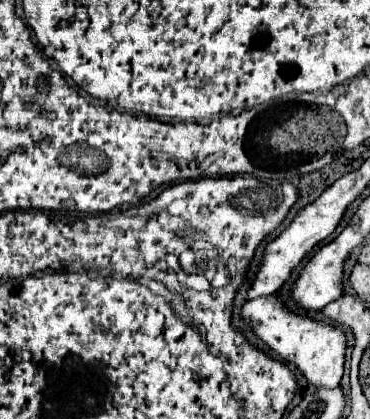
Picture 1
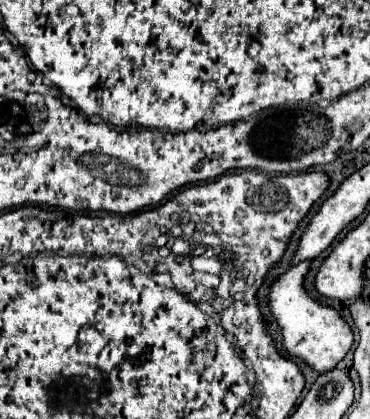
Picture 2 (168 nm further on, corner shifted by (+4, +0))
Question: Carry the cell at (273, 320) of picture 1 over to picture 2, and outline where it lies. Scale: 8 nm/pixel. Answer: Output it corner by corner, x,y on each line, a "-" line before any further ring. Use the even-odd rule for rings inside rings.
309,260
289,268
283,276
279,276
277,282
273,282
267,292
267,306
283,336
283,348
291,356
301,358
315,372
325,374
325,372
335,370
337,364
345,358
345,354
349,352
349,348
353,344
353,332
343,322
339,312
335,312
329,306
319,304
317,300
313,300
305,294
303,278
305,278
307,270
309,270

